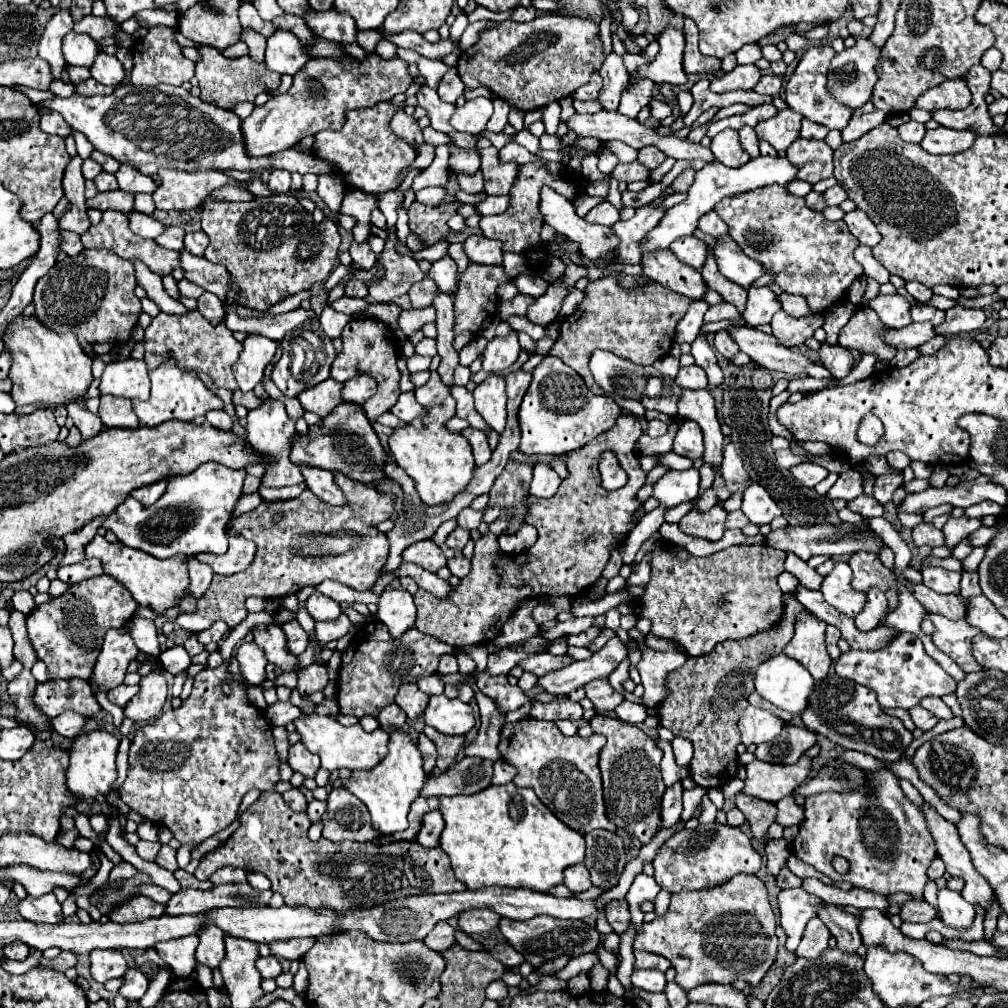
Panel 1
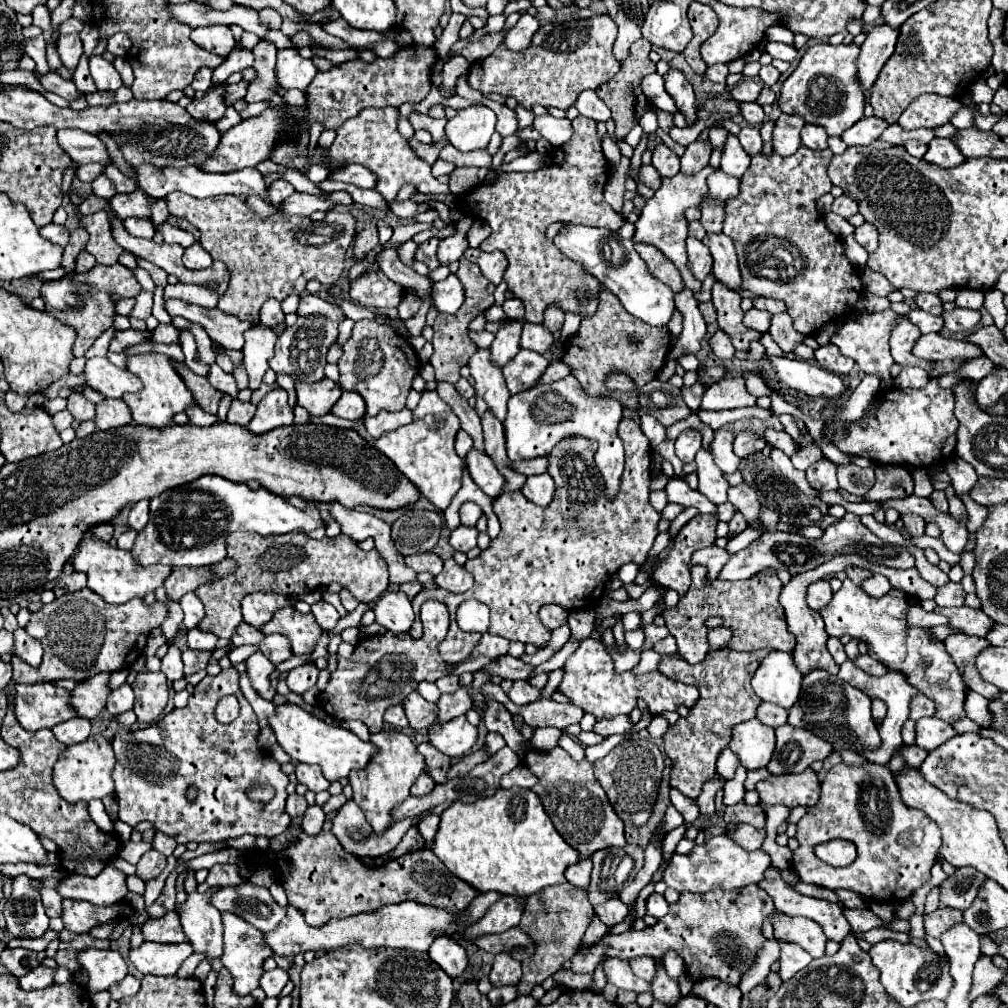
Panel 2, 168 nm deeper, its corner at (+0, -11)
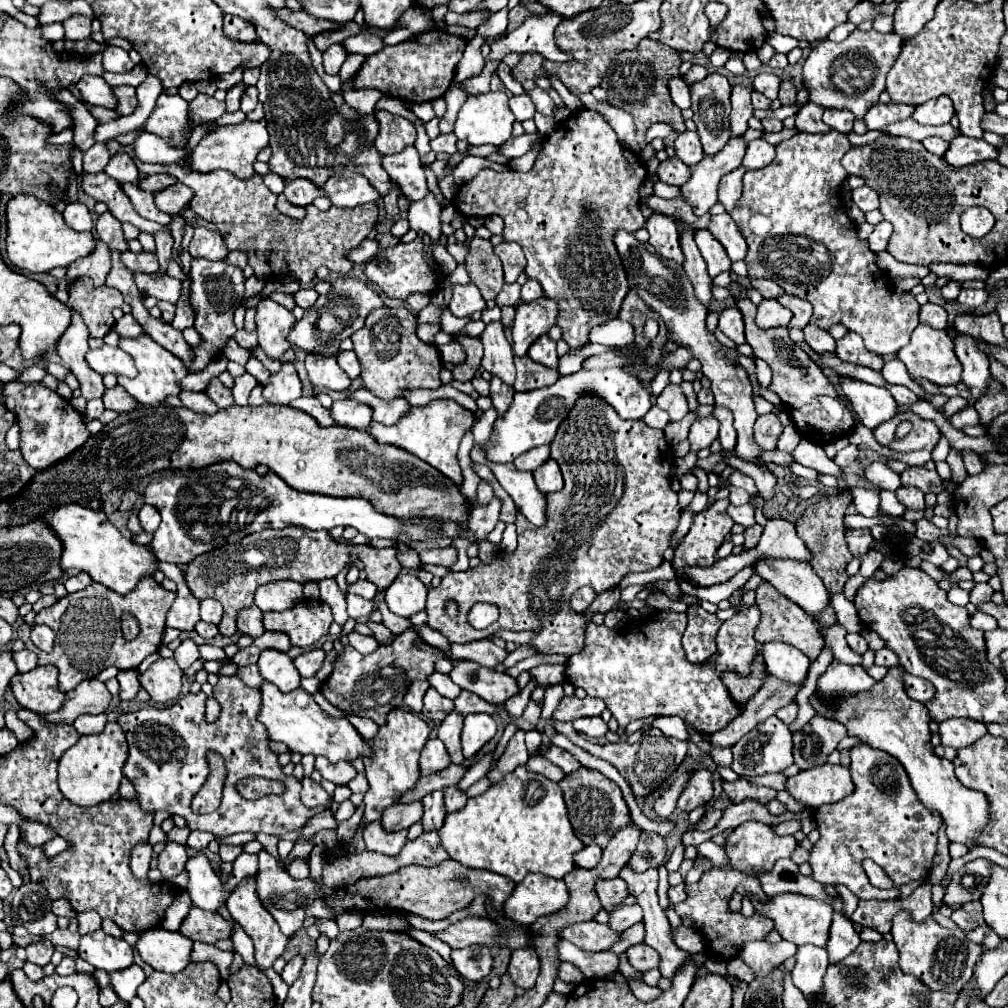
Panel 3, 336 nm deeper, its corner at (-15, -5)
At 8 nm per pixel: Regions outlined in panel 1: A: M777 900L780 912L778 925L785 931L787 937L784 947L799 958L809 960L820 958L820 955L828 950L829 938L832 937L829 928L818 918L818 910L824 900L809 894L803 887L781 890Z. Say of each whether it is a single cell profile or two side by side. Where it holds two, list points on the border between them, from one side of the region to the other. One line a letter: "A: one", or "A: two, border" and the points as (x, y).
A: two, border (817, 917), (814, 917), (802, 931), (795, 952)

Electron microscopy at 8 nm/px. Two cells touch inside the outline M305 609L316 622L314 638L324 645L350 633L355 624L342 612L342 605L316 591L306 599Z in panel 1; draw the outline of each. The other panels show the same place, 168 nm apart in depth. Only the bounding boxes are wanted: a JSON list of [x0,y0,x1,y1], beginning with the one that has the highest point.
[[305,591,343,622],[314,612,354,645]]

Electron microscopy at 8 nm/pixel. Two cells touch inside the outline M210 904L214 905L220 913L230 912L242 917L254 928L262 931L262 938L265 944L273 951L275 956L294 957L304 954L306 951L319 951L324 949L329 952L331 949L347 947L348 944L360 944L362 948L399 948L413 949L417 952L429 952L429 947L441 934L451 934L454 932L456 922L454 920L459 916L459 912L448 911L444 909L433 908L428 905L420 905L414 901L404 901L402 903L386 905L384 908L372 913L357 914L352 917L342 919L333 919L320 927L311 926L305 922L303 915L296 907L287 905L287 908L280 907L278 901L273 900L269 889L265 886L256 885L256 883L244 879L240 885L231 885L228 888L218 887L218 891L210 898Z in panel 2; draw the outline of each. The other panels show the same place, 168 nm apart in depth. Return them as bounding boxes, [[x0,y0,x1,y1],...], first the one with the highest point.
[[210,879,287,934],[262,901,459,957]]

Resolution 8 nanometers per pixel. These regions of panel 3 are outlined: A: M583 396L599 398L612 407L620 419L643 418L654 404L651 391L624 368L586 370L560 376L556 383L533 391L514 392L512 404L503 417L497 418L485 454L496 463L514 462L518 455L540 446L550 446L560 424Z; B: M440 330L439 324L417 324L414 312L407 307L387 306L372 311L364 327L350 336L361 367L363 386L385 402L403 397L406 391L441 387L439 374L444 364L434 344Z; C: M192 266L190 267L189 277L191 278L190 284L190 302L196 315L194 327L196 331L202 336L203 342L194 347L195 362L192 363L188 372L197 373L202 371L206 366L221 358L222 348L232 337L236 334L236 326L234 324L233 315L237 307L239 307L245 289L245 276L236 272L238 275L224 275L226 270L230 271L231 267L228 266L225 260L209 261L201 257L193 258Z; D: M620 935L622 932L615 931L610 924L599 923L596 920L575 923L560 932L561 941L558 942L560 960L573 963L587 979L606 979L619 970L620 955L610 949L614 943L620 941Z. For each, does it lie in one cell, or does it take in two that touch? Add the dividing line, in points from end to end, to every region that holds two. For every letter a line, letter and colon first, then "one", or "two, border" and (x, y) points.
A: one
B: two, border (417, 324), (417, 335), (425, 342), (433, 344)
C: one
D: two, border (561, 939), (564, 938), (587, 952), (594, 953), (609, 950)

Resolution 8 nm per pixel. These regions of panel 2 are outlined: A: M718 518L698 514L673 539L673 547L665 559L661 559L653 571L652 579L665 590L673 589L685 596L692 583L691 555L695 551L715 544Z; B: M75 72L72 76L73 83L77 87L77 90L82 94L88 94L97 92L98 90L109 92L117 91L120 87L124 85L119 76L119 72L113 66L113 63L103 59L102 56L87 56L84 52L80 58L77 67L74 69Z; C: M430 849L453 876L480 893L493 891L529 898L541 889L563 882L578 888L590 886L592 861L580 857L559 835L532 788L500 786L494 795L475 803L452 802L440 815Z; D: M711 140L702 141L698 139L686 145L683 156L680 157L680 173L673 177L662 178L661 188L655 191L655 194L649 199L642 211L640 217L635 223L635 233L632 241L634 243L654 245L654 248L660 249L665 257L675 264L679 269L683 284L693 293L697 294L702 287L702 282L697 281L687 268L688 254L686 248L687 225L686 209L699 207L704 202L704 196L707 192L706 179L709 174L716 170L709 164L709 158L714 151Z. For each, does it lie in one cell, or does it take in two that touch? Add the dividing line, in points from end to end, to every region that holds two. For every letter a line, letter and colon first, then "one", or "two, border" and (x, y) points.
A: one
B: two, border (88, 56), (88, 71), (94, 85), (98, 89)
C: two, border (581, 857), (564, 871), (563, 874), (566, 881)
D: two, border (707, 163), (697, 171), (691, 173), (680, 172)

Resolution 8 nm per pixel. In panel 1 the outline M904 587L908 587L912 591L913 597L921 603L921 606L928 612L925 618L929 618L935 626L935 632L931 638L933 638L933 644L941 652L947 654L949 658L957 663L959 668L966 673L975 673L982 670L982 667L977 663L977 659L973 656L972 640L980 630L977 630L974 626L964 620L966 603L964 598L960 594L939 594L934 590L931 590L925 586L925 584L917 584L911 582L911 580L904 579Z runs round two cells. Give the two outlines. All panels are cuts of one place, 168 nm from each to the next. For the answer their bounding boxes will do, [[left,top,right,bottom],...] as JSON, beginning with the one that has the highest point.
[[904,579,966,620],[925,613,982,673]]

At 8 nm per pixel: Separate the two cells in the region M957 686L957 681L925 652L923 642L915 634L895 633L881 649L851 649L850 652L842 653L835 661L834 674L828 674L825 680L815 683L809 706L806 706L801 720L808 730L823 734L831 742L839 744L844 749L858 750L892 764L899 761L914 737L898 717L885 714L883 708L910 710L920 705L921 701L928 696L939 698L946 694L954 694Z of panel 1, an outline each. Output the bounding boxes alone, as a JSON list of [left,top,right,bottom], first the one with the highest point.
[[834,633,958,710],[801,674,914,764]]

